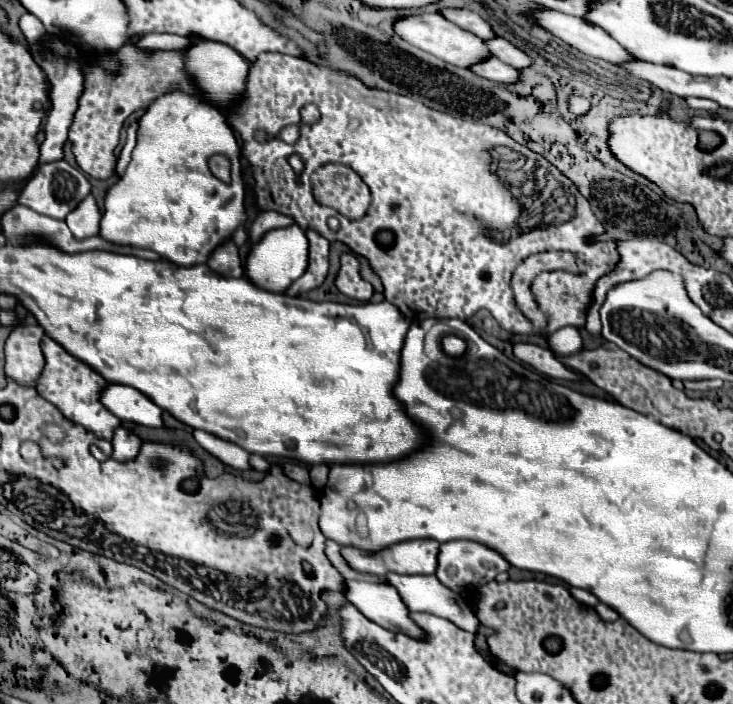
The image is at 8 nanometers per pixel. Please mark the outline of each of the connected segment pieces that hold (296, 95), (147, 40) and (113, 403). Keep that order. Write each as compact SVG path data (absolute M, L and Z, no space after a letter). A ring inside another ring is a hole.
M263 52L261 58L257 58L255 62L249 62L249 74L245 78L245 90L243 90L243 96L229 108L223 108L223 112L227 114L227 122L239 132L241 140L243 140L243 156L245 160L251 164L251 172L253 172L253 180L255 180L255 194L257 194L257 206L265 212L269 210L275 210L279 214L287 214L291 218L295 218L299 222L299 228L301 230L315 230L319 232L321 236L325 236L329 242L343 242L347 244L355 254L367 258L371 270L381 278L383 286L385 286L385 300L389 300L391 304L395 304L407 320L419 324L427 318L461 318L461 320L469 320L477 310L481 308L487 308L495 320L507 330L507 332L513 332L513 334L526 334L526 335L540 335L548 336L555 331L563 328L563 326L575 326L575 328L583 328L585 326L585 308L589 306L591 302L591 292L595 288L595 282L607 274L609 270L603 270L603 258L605 258L605 242L597 240L593 242L591 238L593 236L599 236L603 234L603 226L599 224L599 220L593 216L591 208L589 208L589 202L577 192L577 188L573 186L573 182L569 178L565 178L553 164L549 164L543 156L531 152L529 148L517 144L513 138L509 138L503 130L499 128L493 128L493 126L485 126L481 122L467 122L467 120L461 120L461 118L455 118L455 116L449 116L445 112L439 112L439 110L433 110L409 96L401 96L401 94L393 94L393 92L385 92L385 90L379 90L379 88L369 88L365 84L361 84L361 80L357 80L357 76L349 74L349 72L343 72L343 70L337 70L337 68L331 68L331 66L319 66L315 62L309 62L307 58L297 58L297 56L289 56L289 54L281 54L281 52ZM305 104L317 104L319 112L321 112L321 120L317 124L303 124L301 122L301 114L299 114L299 108L303 108ZM289 124L297 124L299 126L299 140L295 144L287 144L279 138L279 132L289 126ZM291 154L299 154L303 164L305 164L305 170L301 174L295 174L293 168L289 166L287 158ZM327 162L339 162L339 164L345 164L345 166L351 166L359 176L361 180L369 186L371 190L371 206L367 210L367 214L361 218L361 220L349 220L349 218L343 218L339 214L335 214L335 210L331 208L325 208L325 206L319 206L311 194L311 182L309 182L309 176L323 164ZM335 216L339 218L341 222L341 230L339 232L333 232L329 226L327 226L327 220ZM539 252L573 252L577 254L591 270L587 270L585 274L571 274L571 272L551 272L545 280L545 286L539 286L535 288L535 296L537 296L537 304L539 308L551 318L549 322L553 325L553 329L546 329L546 331L538 332L534 327L529 324L529 320L521 314L521 310L515 306L515 300L513 300L513 292L511 292L511 276L513 276L513 270L517 268L519 262L523 262L525 258L533 256L533 254L539 254Z
M150 33L142 37L137 43L139 48L151 50L181 50L191 45L188 37L175 34Z
M109 384L101 394L101 402L123 422L127 420L147 428L163 428L163 410L131 386Z

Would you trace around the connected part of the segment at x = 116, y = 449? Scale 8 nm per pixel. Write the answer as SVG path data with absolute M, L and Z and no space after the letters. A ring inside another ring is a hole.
M119 426L113 436L113 458L119 462L131 462L139 456L141 444L143 444L141 438Z

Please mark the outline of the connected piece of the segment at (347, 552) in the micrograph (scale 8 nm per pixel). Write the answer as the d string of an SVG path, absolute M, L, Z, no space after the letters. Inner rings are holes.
M407 540L407 542L387 546L383 550L377 550L377 552L361 550L361 548L355 548L355 546L343 546L341 548L341 556L347 560L347 564L353 566L353 570L377 574L381 578L387 578L389 572L403 574L403 576L435 574L435 570L437 570L437 552L439 552L439 542L437 540Z

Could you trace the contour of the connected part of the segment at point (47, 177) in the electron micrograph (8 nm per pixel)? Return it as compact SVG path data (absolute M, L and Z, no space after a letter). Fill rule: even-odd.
M59 160L59 162L37 166L37 172L31 176L31 180L21 190L19 204L25 204L39 214L45 214L57 220L65 220L65 216L73 208L77 208L77 204L89 194L91 194L91 184L85 178L85 174L79 168L65 164L65 160Z

